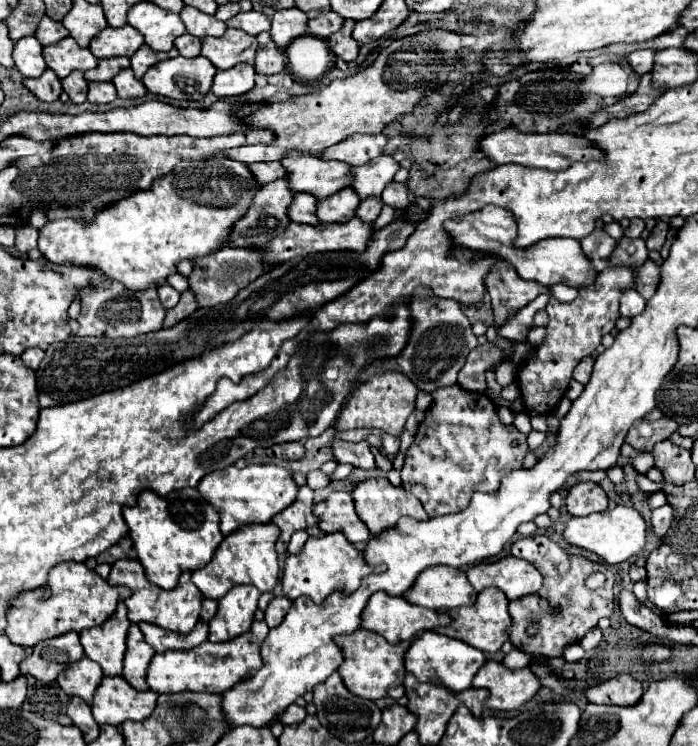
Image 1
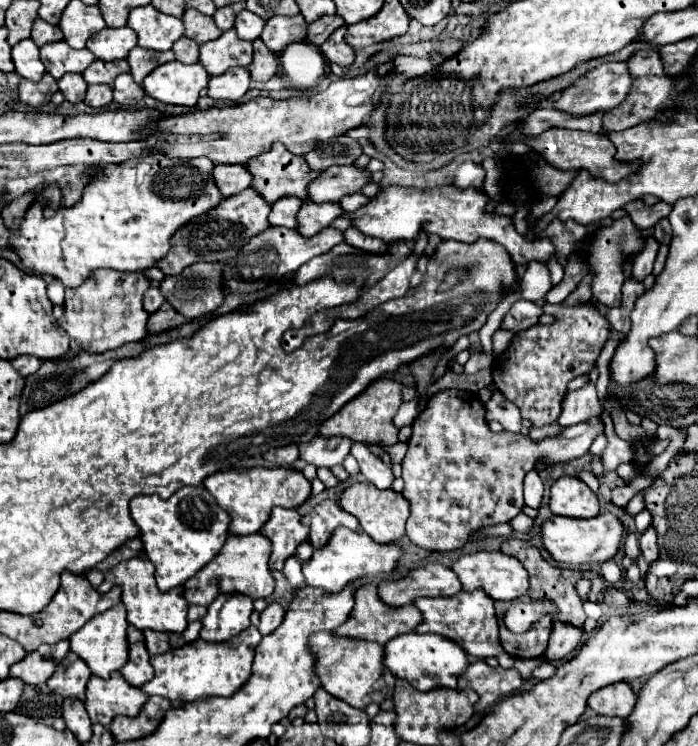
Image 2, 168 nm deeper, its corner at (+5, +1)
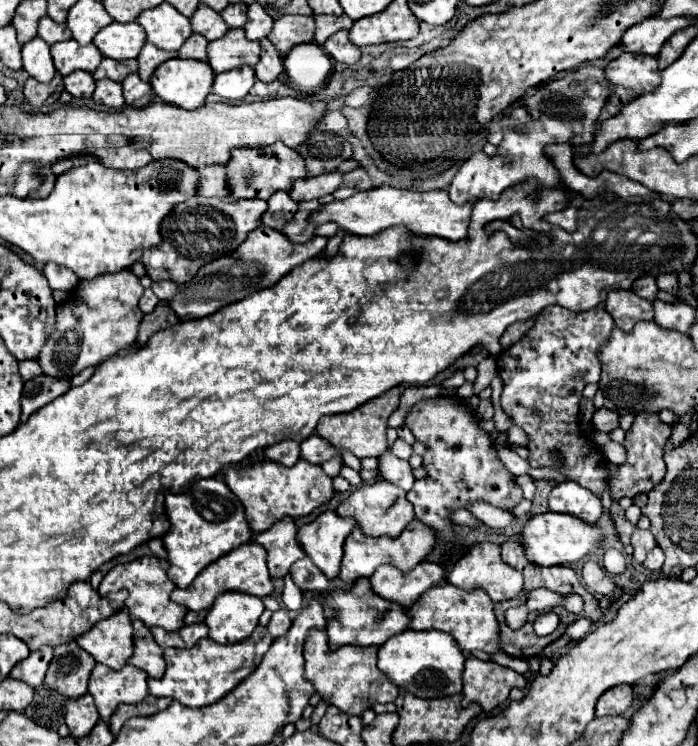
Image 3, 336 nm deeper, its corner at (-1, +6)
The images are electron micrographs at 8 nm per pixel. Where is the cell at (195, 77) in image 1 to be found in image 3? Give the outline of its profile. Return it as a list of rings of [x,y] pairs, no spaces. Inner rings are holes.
[[[172,58],[156,68],[150,84],[162,102],[196,110],[212,92],[212,80],[214,72],[208,62]]]

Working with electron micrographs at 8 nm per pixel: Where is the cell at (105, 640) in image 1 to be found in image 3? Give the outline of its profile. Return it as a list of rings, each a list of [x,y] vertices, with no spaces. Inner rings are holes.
[[[128,608],[96,622],[76,640],[96,662],[120,670],[134,652],[134,628]]]

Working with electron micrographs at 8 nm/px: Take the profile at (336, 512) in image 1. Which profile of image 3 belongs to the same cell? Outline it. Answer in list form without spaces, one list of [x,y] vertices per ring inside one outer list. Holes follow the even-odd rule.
[[[326,510],[316,520],[306,522],[298,530],[298,540],[304,546],[312,562],[332,580],[336,578],[336,568],[340,568],[342,544],[346,536],[354,530],[356,520],[336,516],[334,510]]]

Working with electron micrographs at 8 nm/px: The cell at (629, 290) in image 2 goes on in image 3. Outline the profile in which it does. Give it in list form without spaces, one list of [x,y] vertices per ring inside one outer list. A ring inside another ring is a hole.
[[[616,290],[616,292],[608,292],[606,310],[614,318],[616,326],[628,332],[634,328],[636,322],[654,318],[652,304],[654,302],[640,298],[634,290]]]

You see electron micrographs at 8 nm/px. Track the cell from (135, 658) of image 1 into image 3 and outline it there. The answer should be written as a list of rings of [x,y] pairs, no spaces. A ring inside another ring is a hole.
[[[134,620],[132,624],[134,624],[134,654],[128,662],[144,670],[152,678],[164,676],[166,662],[162,658],[162,650],[156,644],[150,628],[144,626],[140,620]]]

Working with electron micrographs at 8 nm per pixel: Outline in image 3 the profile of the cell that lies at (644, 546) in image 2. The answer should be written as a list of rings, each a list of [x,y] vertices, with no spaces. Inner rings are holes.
[[[656,546],[654,550],[650,550],[650,552],[648,552],[648,558],[646,558],[644,566],[646,566],[646,568],[650,568],[650,570],[660,570],[660,568],[662,568],[662,564],[664,564],[664,552],[662,552],[662,548],[660,548],[660,546]]]

